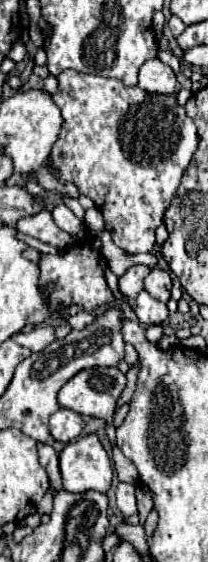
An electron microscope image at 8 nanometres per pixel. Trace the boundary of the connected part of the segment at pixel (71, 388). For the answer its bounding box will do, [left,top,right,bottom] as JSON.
[58,368,126,445]

